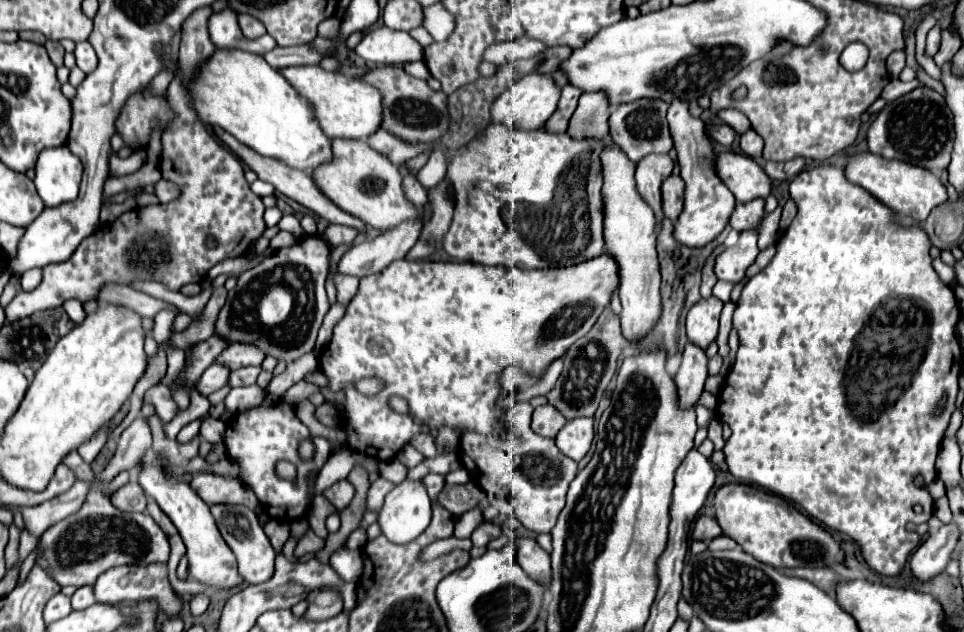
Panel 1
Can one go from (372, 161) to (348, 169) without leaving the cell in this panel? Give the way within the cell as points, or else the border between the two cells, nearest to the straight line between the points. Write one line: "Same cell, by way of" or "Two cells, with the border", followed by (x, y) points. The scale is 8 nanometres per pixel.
Same cell, by way of (360, 169)

